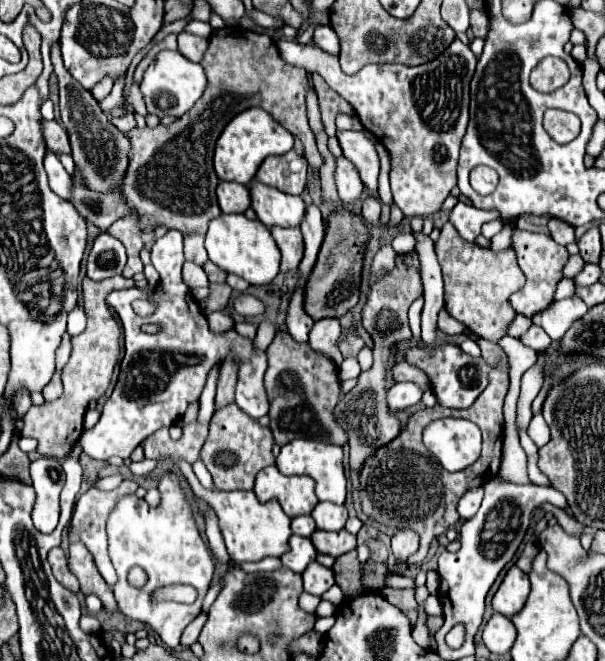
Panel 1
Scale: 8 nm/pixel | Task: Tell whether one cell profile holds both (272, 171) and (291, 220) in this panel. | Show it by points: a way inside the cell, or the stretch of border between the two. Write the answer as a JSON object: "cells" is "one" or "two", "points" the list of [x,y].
{"cells":"two","points":[[254,180],[260,181],[265,185],[276,187],[277,189],[279,189],[279,191],[283,191],[283,193],[290,193],[291,195],[302,196]]}

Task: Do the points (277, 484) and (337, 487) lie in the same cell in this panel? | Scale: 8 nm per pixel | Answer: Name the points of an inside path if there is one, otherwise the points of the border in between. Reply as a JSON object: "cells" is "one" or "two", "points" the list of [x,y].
{"cells":"two","points":[[276,464],[283,475],[308,475],[310,478],[313,478],[316,483],[315,493],[320,502]]}

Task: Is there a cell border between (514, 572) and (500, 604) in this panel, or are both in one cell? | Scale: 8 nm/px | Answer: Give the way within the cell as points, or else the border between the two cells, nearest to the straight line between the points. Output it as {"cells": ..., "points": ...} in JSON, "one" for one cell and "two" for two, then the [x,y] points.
{"cells":"one","points":[[508,588]]}

